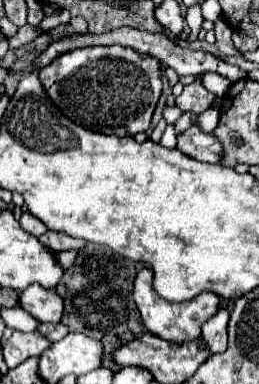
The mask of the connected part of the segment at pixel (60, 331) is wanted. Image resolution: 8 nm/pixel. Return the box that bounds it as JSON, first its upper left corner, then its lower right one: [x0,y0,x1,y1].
[37,323,69,341]

